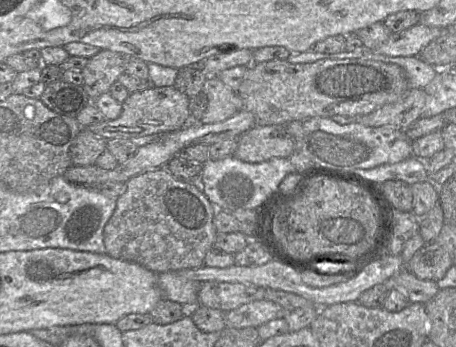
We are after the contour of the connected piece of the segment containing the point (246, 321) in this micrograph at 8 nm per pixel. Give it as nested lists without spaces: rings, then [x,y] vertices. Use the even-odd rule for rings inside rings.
[[[268,299],[252,301],[226,312],[226,328],[246,328],[263,325],[271,320],[286,317],[287,311]]]

